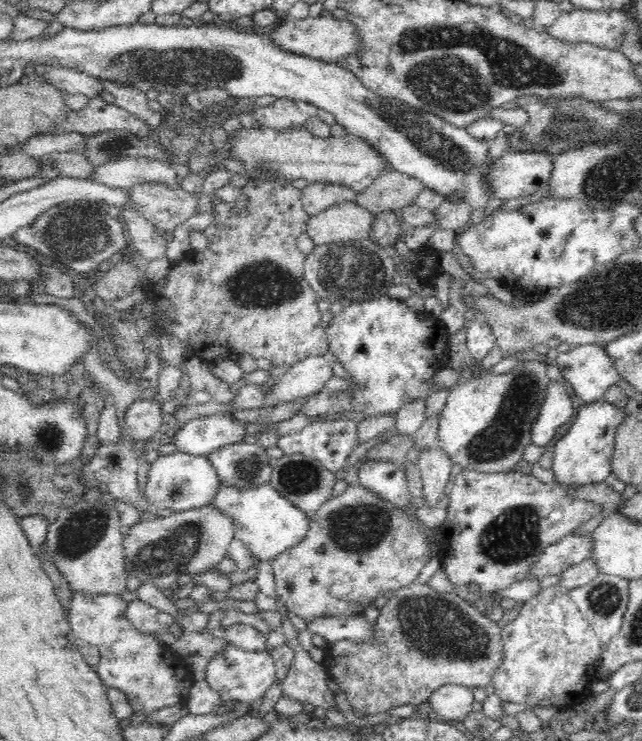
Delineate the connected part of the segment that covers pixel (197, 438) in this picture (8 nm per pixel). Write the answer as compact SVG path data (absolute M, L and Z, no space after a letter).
M226 411L186 421L174 433L174 446L178 452L207 457L222 446L242 440L245 434L246 424L234 420Z

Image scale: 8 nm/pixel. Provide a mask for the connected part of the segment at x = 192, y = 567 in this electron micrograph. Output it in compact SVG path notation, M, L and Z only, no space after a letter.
M216 506L194 508L184 512L161 517L149 522L139 521L125 530L125 550L127 558L127 573L134 569L134 574L140 582L152 582L161 589L174 587L183 574L198 574L206 570L219 569L218 564L228 557L230 546L235 540L235 521L222 509Z

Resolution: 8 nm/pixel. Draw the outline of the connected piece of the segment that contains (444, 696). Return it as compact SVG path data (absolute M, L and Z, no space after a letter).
M445 685L434 692L429 702L433 714L439 714L449 722L459 724L472 712L472 706L476 700L471 687Z

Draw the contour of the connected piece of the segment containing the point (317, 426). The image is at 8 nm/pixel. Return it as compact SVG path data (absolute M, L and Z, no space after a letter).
M340 418L332 421L312 420L299 432L285 435L278 440L278 448L284 455L304 454L310 458L316 458L318 462L330 472L337 473L347 467L346 460L350 454L360 448L360 438L358 438L358 422L353 419Z

